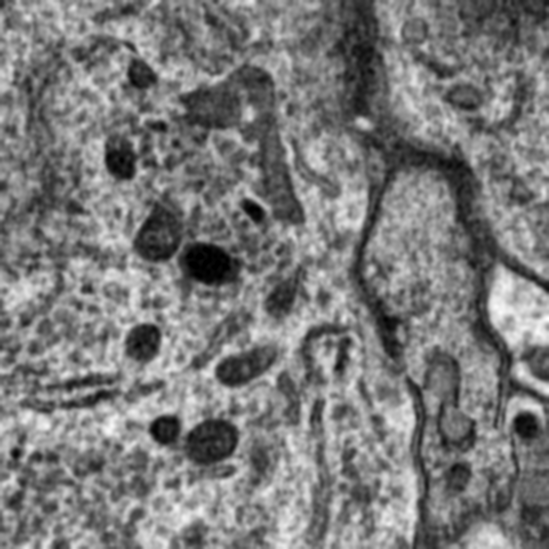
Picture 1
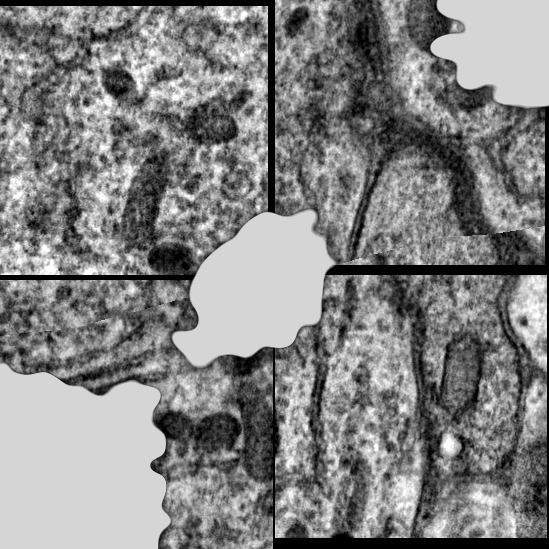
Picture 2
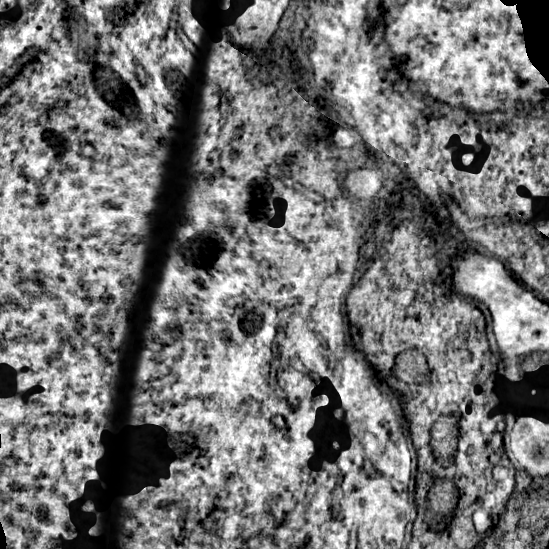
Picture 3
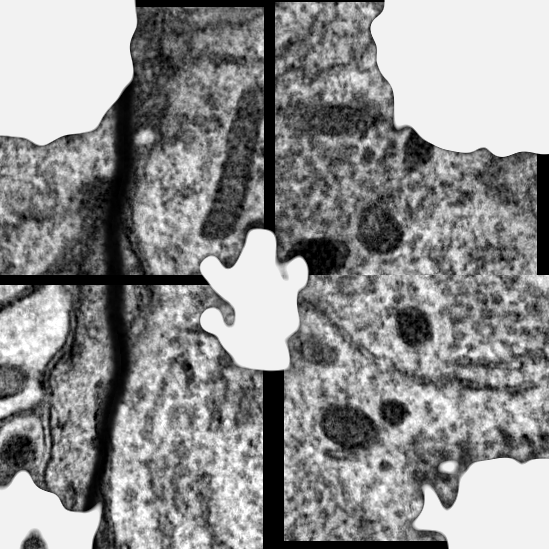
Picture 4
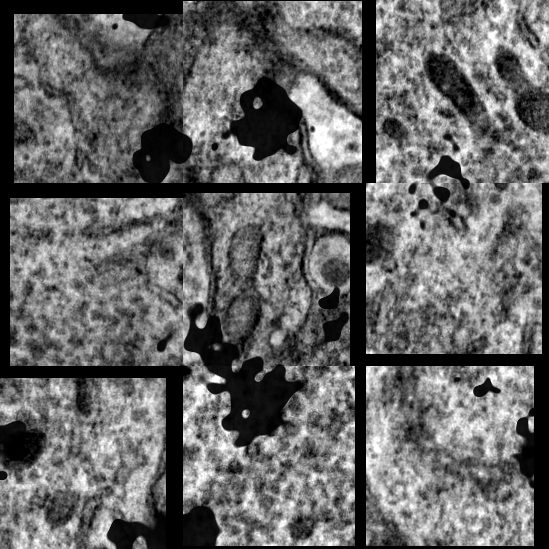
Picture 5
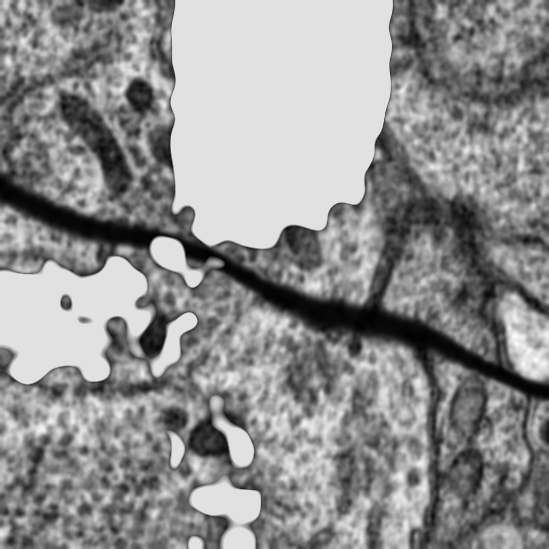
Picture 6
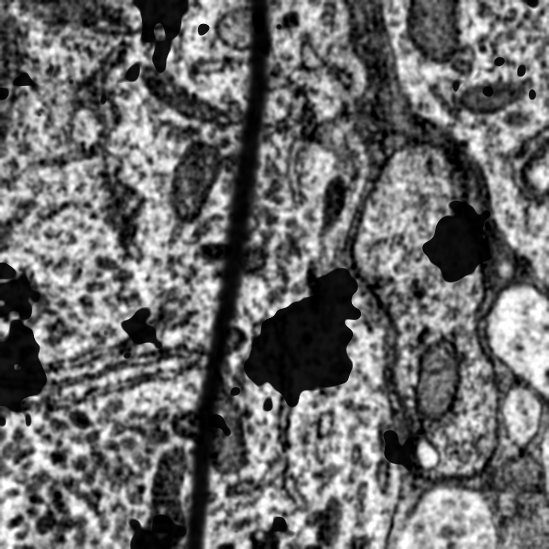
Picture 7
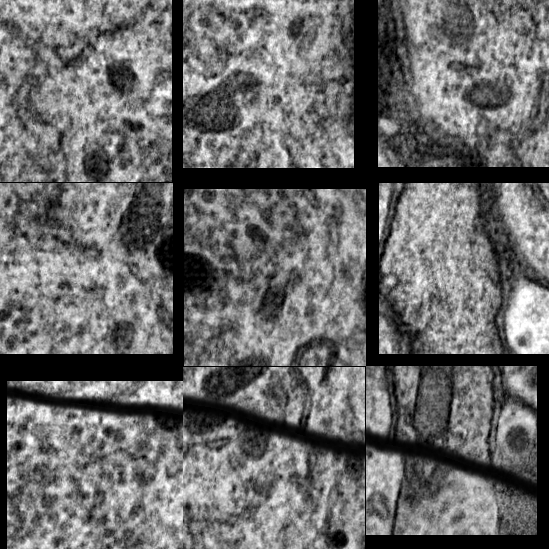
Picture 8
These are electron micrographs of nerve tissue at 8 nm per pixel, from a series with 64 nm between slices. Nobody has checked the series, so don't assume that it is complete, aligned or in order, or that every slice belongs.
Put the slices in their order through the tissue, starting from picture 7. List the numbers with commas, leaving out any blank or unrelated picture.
7, 2, 8, 1, 4, 6, 5, 3

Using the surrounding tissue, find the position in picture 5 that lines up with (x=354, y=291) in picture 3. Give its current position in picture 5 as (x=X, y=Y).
(x=161, y=482)

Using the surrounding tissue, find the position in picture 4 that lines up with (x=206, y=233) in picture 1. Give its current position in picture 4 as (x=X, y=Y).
(x=328, y=225)

